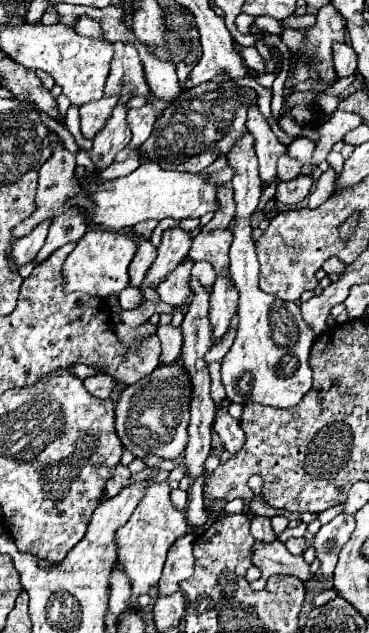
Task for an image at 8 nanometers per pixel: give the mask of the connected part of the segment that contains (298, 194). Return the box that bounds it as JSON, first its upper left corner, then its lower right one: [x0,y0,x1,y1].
[275,173,313,205]

